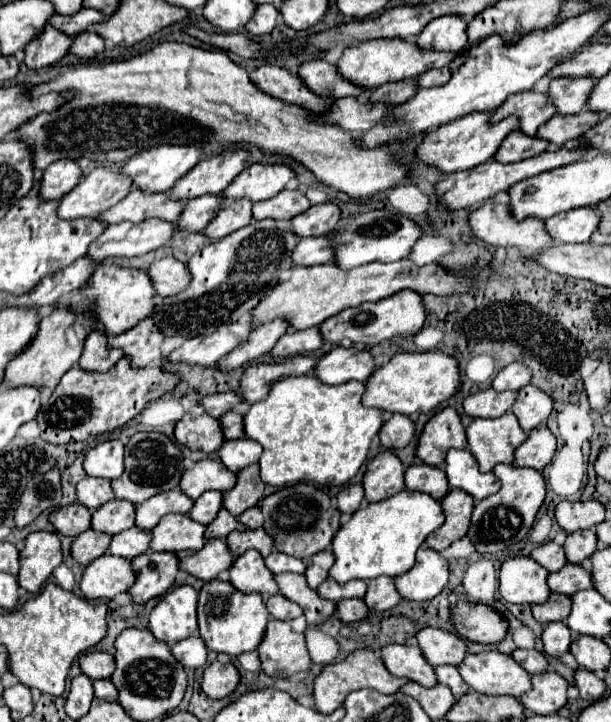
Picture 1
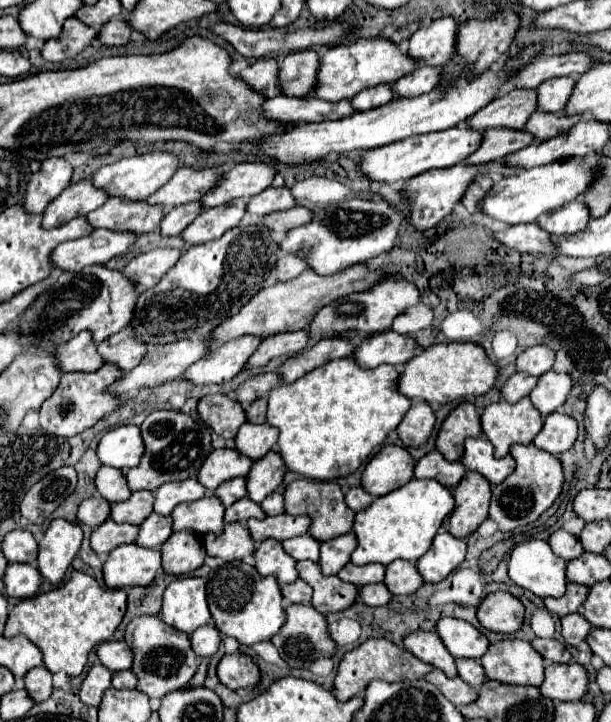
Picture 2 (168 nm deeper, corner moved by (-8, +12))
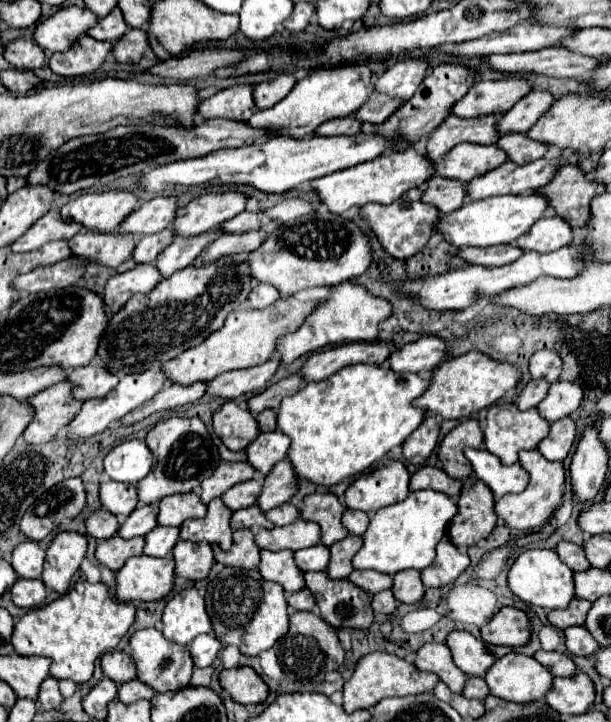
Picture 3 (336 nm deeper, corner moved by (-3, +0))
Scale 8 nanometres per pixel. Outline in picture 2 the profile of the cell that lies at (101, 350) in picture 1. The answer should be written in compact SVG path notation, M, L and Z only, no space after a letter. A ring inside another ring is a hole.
M79 332L73 340L59 344L53 350L53 358L61 372L95 372L103 364L91 332Z

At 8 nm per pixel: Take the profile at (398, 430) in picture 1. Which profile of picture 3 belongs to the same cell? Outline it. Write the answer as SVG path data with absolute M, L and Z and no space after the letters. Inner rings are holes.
M426 416L420 424L420 428L416 428L414 432L408 436L408 440L402 444L402 454L410 464L424 464L426 458L432 454L432 450L436 448L438 442L438 434L440 434L440 426L436 422L434 416Z

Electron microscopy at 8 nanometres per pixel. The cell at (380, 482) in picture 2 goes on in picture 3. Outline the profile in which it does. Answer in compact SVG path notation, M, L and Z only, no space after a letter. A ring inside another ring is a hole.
M388 460L372 472L356 478L346 490L346 506L374 514L378 508L400 502L408 496L410 474L400 460Z

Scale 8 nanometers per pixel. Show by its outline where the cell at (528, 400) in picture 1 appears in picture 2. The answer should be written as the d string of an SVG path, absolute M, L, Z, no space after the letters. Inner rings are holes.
M549 370L547 374L543 374L539 378L537 388L531 392L531 402L533 406L543 414L551 414L555 412L559 406L565 404L569 392L571 392L571 378L567 374L557 374L553 370Z

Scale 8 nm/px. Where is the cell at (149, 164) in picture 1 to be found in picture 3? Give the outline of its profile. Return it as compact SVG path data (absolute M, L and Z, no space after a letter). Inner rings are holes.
M130 190L86 192L72 198L60 208L64 220L84 224L84 228L98 232L116 232L128 214L138 206L138 198Z

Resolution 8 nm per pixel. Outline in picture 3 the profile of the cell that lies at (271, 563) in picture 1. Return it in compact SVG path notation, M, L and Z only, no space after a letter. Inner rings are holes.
M316 544L310 548L302 548L294 552L294 562L302 572L318 572L318 570L326 570L330 552L324 544Z

